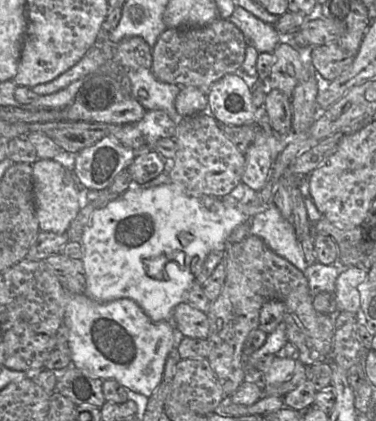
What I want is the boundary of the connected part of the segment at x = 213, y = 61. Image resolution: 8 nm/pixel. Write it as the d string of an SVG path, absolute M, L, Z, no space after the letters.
M218 18L201 27L165 28L152 49L152 73L161 82L195 86L206 94L226 74L241 72L247 40L230 21Z

